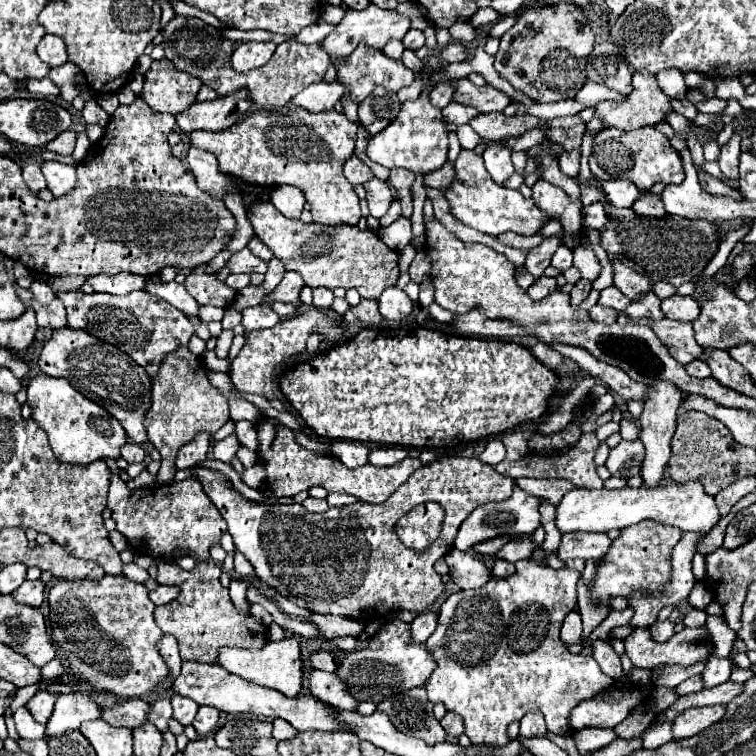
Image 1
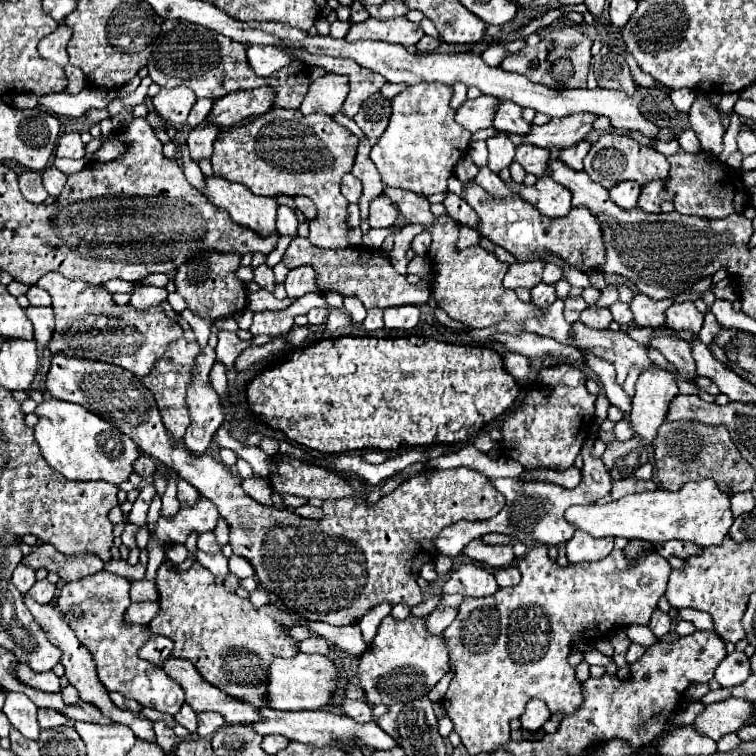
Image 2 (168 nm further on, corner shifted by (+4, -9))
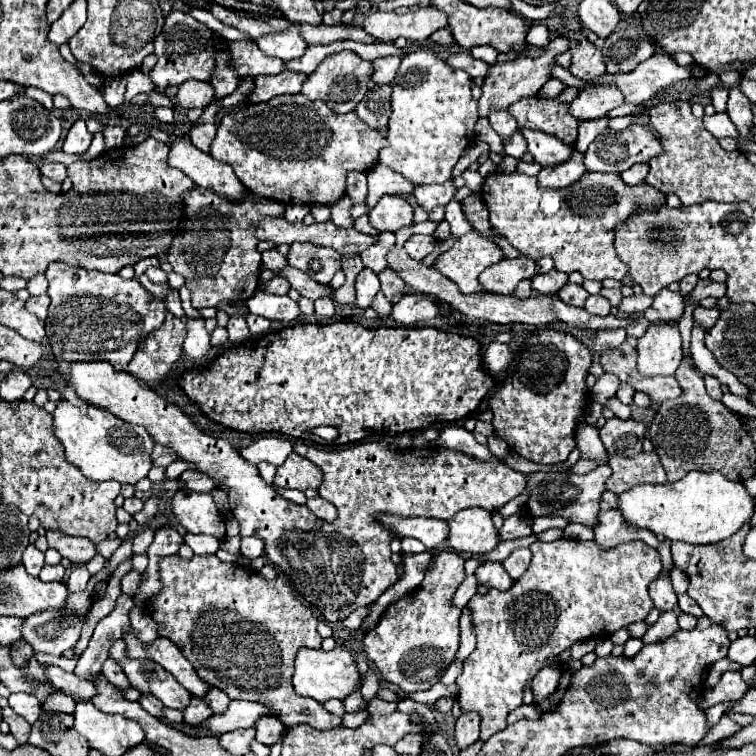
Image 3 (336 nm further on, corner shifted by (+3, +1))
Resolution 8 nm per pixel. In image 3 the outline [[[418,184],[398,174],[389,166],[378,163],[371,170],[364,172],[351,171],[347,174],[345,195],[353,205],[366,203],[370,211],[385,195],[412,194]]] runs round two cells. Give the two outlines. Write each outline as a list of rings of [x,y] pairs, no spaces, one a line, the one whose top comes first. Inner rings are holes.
[[[378,163],[371,170],[366,171],[368,181],[368,194],[365,199],[367,210],[370,211],[377,205],[379,199],[385,195],[412,194],[418,184],[411,183],[408,178],[398,174],[389,166]]]
[[[351,171],[347,174],[345,195],[353,205],[365,203],[368,194],[368,181],[366,173]]]

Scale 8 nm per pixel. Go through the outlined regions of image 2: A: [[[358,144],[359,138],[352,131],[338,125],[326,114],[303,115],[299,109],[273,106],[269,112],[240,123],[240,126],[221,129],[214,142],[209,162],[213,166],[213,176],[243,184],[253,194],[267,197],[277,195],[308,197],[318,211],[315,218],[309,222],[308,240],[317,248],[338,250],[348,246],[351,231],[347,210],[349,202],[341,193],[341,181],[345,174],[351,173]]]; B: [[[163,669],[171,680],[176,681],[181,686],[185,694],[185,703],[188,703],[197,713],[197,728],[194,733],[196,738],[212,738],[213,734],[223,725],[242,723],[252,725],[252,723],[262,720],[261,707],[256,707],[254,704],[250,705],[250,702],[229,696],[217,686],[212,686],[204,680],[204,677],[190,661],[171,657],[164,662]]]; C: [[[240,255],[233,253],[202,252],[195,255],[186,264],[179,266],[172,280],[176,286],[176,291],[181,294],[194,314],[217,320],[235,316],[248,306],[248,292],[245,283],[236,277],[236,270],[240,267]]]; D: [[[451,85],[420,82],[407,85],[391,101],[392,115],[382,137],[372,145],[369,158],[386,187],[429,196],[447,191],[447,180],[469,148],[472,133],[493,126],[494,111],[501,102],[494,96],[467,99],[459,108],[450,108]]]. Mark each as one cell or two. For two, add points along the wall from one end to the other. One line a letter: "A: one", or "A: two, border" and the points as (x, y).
A: one
B: two, border (197, 713), (207, 710), (216, 711), (223, 718), (225, 724)
C: one
D: two, border (455, 109), (452, 118), (471, 133)

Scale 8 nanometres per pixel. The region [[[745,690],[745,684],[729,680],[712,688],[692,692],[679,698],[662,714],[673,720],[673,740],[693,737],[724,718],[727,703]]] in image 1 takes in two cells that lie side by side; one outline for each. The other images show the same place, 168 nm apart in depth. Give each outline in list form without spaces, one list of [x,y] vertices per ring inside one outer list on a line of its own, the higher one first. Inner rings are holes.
[[[729,680],[712,688],[704,688],[702,691],[692,692],[679,698],[662,714],[662,719],[673,720],[675,715],[689,707],[707,707],[709,705],[727,704],[737,698],[745,690],[745,684],[735,683]]]
[[[727,704],[689,707],[675,715],[672,724],[673,740],[693,737],[724,718]]]

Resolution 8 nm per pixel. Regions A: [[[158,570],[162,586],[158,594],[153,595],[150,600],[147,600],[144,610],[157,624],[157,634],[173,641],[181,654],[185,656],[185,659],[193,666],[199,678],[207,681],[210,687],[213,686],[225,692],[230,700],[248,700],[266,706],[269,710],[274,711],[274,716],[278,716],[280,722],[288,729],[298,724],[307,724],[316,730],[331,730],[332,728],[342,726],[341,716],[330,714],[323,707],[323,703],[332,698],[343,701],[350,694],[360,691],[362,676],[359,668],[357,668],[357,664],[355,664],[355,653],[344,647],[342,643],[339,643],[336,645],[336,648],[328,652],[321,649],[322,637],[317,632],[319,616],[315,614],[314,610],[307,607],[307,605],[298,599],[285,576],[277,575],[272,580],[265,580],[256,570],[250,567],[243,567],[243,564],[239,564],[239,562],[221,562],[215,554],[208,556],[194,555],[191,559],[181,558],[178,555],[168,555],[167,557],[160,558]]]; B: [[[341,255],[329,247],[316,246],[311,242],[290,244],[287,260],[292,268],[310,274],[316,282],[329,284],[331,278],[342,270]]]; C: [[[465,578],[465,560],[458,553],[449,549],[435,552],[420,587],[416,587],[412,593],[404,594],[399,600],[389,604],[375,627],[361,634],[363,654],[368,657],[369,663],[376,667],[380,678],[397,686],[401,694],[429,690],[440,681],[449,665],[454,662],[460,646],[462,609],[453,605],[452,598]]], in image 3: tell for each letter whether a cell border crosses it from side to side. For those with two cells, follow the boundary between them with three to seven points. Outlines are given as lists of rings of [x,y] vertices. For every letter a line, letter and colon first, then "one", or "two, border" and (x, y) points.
A: two, border (320, 649), (302, 646), (296, 652), (291, 684), (296, 693), (312, 697), (322, 703)
B: one
C: one

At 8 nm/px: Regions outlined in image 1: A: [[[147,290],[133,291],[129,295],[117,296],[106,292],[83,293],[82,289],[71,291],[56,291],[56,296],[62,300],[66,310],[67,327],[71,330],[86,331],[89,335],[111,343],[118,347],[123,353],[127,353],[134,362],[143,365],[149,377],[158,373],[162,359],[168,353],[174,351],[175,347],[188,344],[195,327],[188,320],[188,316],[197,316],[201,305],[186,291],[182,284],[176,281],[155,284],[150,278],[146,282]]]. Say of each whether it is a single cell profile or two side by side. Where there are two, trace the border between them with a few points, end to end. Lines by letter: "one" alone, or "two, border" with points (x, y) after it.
A: two, border (146, 290), (161, 296), (187, 316)

